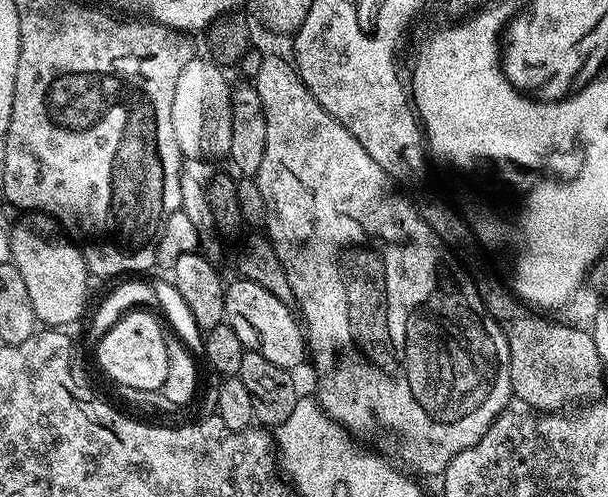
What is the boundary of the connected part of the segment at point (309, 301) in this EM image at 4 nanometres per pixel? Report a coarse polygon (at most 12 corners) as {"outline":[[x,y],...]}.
{"outline":[[265,55],[267,237],[315,400],[444,474],[507,339],[418,206]]}

